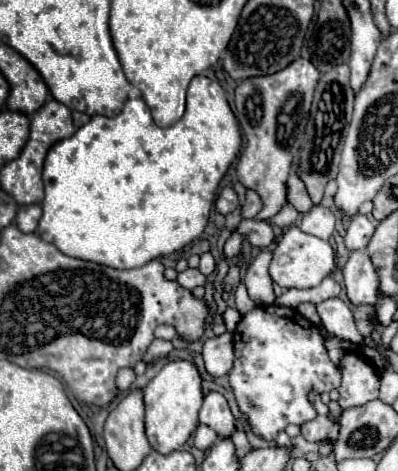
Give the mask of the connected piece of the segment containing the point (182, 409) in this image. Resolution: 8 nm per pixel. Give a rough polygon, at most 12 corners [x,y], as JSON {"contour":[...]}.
{"contour":[[167,363],[143,391],[145,433],[163,455],[195,433],[201,375]]}

